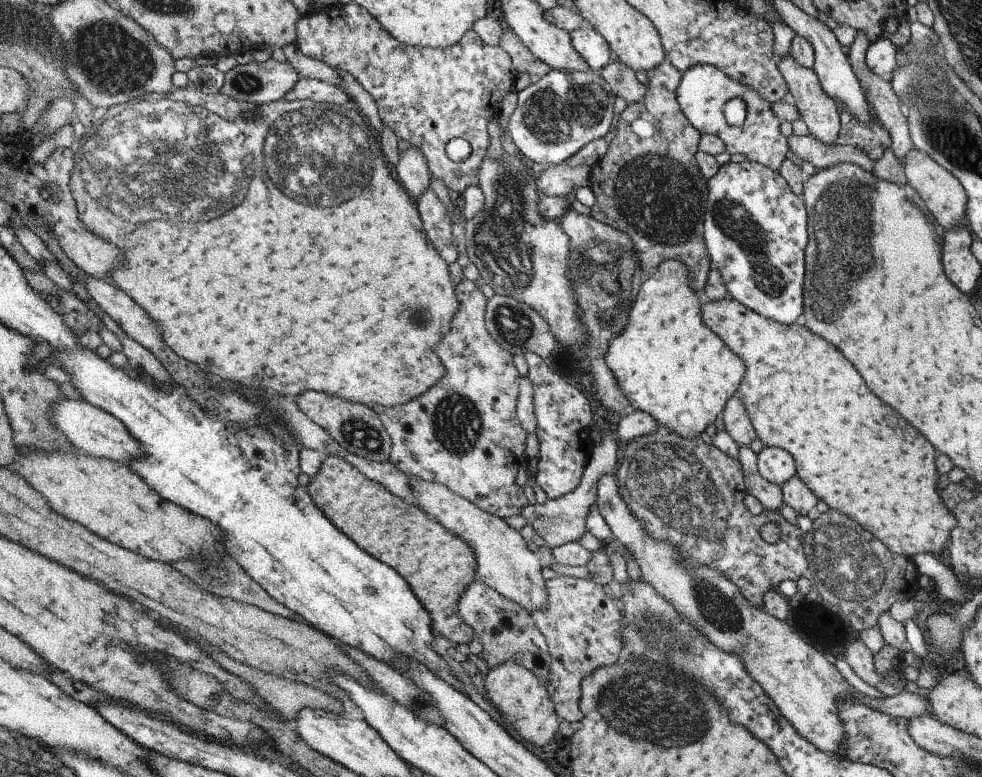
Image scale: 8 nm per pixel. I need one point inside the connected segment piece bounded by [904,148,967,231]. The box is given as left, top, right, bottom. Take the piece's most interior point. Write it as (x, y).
(942, 193)

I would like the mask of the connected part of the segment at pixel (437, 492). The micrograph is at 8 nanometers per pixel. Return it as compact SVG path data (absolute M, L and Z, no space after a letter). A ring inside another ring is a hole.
M408 477L413 501L430 516L449 530L463 538L473 548L477 558L477 580L487 584L497 593L523 606L529 613L546 609L546 581L542 578L543 564L537 553L528 549L520 531L513 529L504 519L487 513L465 498L454 494L447 486Z

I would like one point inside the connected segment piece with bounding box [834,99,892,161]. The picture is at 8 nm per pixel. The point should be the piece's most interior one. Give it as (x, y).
(872, 137)

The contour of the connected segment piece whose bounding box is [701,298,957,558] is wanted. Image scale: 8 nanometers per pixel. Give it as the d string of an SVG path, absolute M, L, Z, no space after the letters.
M726 298L703 304L701 315L705 325L712 332L715 332L730 347L730 350L733 350L745 362L746 370L737 394L743 398L747 413L754 425L756 437L760 438L764 446L780 447L787 450L794 457L797 475L820 500L826 502L830 509L839 510L854 518L860 526L870 530L884 546L887 546L891 553L910 558L920 553L932 553L935 556L945 557L946 547L950 544L952 529L957 525L957 518L950 512L945 502L940 500L938 490L936 490L938 472L936 472L936 464L934 464L934 446L930 446L930 442L918 430L916 430L916 444L914 444L914 426L910 426L910 422L906 422L896 410L886 406L880 398L876 398L870 392L870 388L864 384L862 376L840 354L840 350L836 350L830 342L826 342L819 334L811 331L807 325L780 324L778 321L750 310L736 299Z

